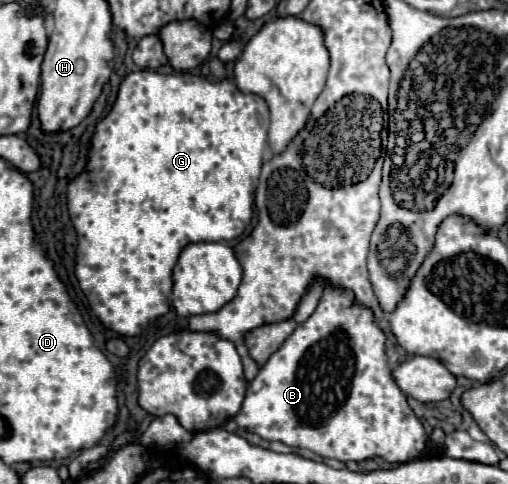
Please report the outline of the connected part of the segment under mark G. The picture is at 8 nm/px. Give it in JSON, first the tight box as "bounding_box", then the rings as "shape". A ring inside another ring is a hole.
{"bounding_box":[68,69,268,337],"shape":[[[140,69],[124,77],[118,87],[116,101],[110,113],[96,125],[94,135],[90,139],[88,159],[82,169],[70,183],[68,183],[68,205],[70,205],[70,219],[77,232],[78,243],[76,251],[76,277],[80,279],[80,287],[90,301],[90,309],[94,315],[104,323],[104,327],[112,329],[118,335],[134,337],[144,327],[148,327],[158,317],[170,311],[170,293],[172,293],[172,271],[178,263],[178,257],[184,247],[190,243],[200,241],[232,241],[238,239],[252,221],[252,205],[254,193],[258,187],[260,167],[262,167],[262,153],[268,135],[268,105],[258,95],[244,95],[232,81],[210,83],[198,75],[190,73],[158,73]]]}

